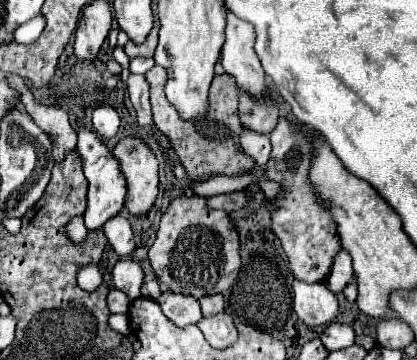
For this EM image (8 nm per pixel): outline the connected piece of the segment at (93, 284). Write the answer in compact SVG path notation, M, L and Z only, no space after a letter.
M89 264L89 266L85 266L85 268L79 270L77 282L79 282L79 286L83 290L97 290L97 286L103 282L103 278L101 278L99 268L95 264Z

